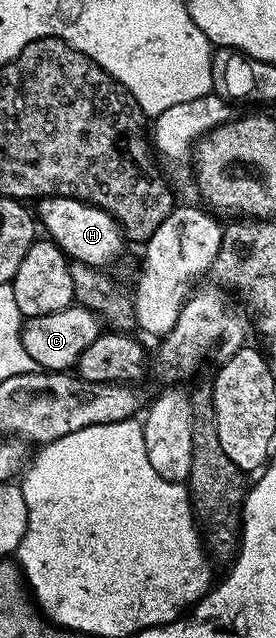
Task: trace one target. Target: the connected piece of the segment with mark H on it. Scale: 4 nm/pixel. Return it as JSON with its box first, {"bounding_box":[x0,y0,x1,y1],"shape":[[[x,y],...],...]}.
{"bounding_box":[34,197,126,267],"shape":[[[42,197],[35,202],[34,213],[38,225],[46,232],[47,240],[57,245],[65,257],[81,265],[108,267],[120,257],[126,238],[120,224],[106,211],[73,197]]]}

